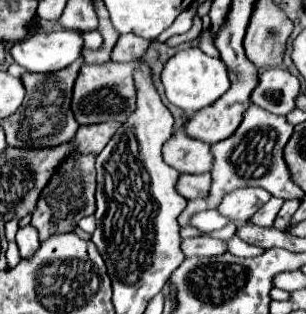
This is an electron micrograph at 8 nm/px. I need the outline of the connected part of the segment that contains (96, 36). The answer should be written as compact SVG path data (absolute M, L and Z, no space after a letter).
M99 31L85 33L85 35L83 35L83 39L85 39L85 47L87 47L87 49L93 49L93 51L101 49L101 45L103 45L103 37L101 37L101 33L99 33Z

